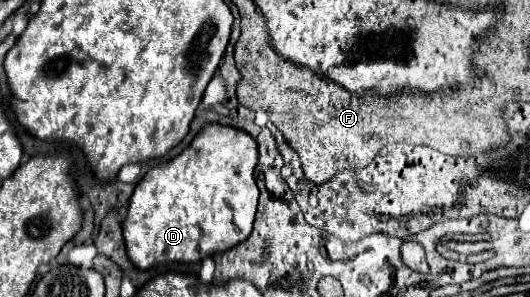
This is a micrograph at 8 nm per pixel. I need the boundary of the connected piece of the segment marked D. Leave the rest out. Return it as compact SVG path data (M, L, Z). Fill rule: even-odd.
M207 124L177 158L151 168L135 186L135 192L129 198L127 218L123 222L123 238L133 264L141 270L149 270L163 262L195 264L207 256L241 244L251 234L257 210L259 188L253 178L255 166L257 142L247 132L231 126Z

